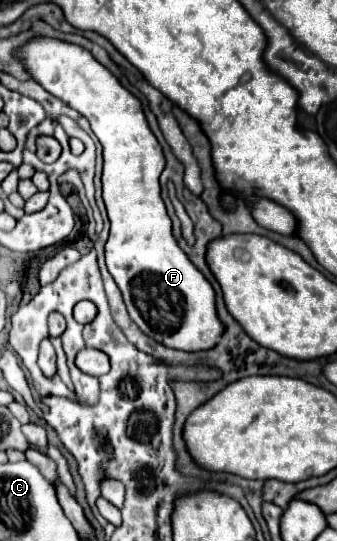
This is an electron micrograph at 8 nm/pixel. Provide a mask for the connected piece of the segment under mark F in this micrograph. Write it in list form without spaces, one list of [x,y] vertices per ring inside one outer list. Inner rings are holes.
[[[34,38],[18,50],[18,56],[44,90],[88,118],[104,148],[102,196],[112,224],[106,242],[106,266],[122,292],[130,318],[162,346],[184,352],[214,348],[224,334],[224,324],[216,312],[216,292],[172,236],[172,220],[166,214],[158,184],[166,160],[148,128],[140,100],[76,44]]]

